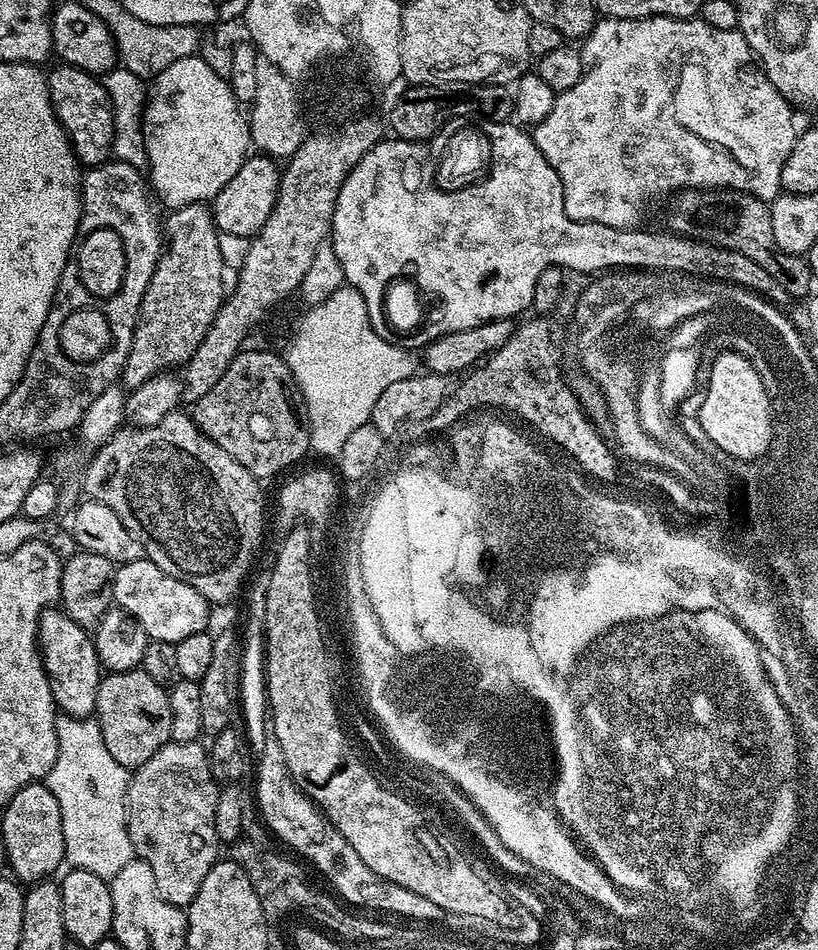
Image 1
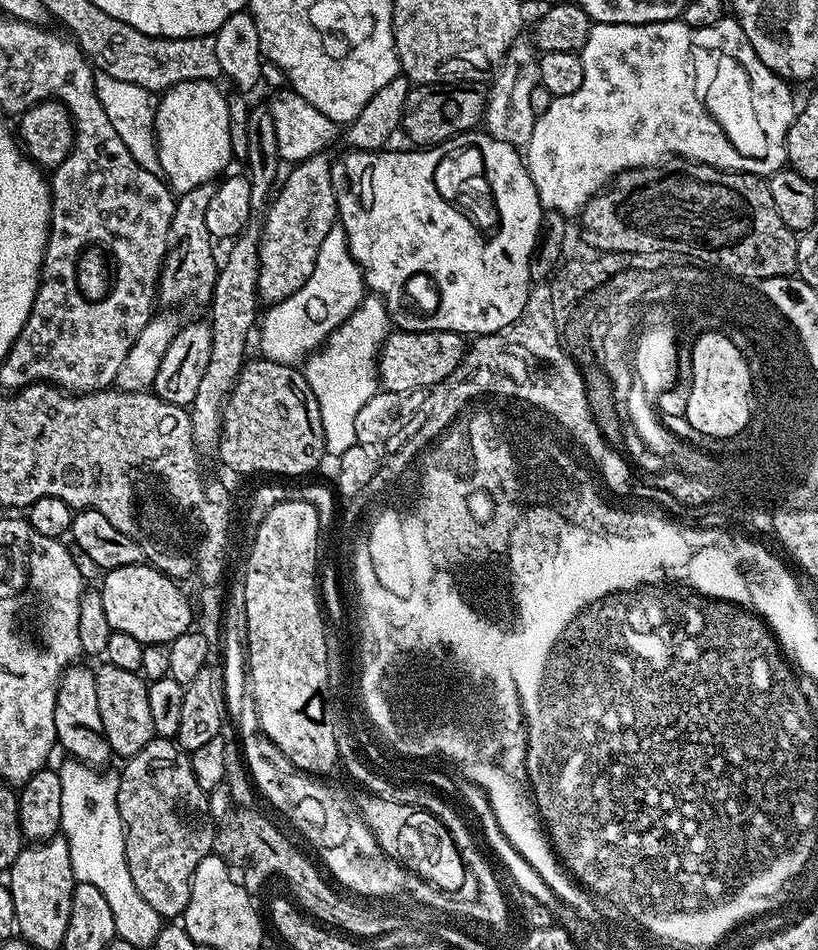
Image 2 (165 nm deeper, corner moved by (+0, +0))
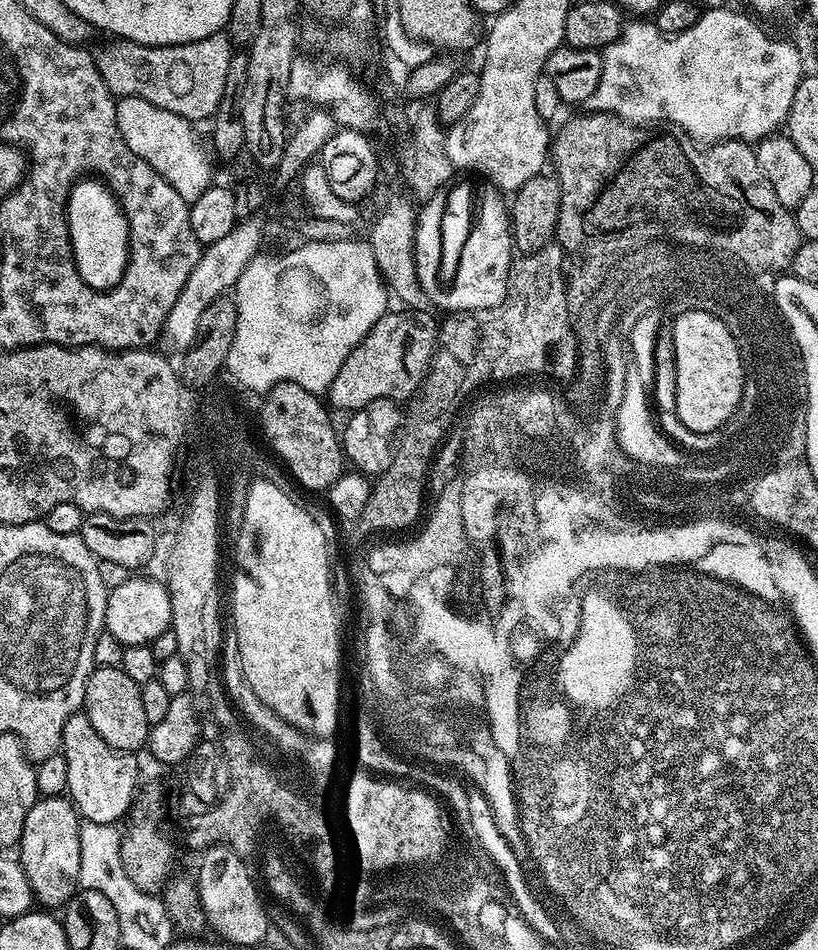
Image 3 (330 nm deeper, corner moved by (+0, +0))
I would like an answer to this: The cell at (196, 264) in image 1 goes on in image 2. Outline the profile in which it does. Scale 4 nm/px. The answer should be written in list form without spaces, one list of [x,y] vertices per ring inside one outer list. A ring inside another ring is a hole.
[[[215,183],[196,186],[188,193],[182,193],[176,200],[176,209],[172,219],[171,239],[175,241],[169,247],[164,265],[160,268],[160,282],[158,285],[158,300],[164,306],[184,304],[187,300],[197,300],[207,305],[212,298],[218,259],[212,249],[214,238],[206,230],[206,206],[210,206],[210,198],[216,193]],[[176,240],[180,240],[176,244]]]

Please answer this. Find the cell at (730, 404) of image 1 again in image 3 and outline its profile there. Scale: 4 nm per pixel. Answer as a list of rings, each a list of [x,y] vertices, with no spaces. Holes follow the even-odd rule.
[[[697,310],[685,312],[679,324],[670,326],[670,335],[677,360],[677,404],[674,416],[690,431],[702,434],[707,428],[715,428],[716,424],[724,420],[724,416],[727,416],[728,412],[732,411],[733,404],[736,404],[737,396],[741,395],[743,360],[730,330],[714,314]]]

